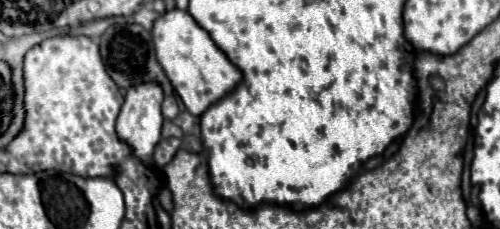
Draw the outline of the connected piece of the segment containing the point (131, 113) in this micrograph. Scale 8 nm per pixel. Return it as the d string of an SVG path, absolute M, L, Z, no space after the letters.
M144 82L144 84L132 86L126 92L124 106L122 106L120 116L116 120L116 126L118 126L116 132L118 132L118 136L126 144L130 144L132 150L134 150L134 154L142 162L146 162L146 164L152 164L152 152L154 152L154 146L160 140L160 130L162 130L162 122L164 122L164 116L160 112L162 100L164 100L164 92L162 92L162 86L158 82Z

